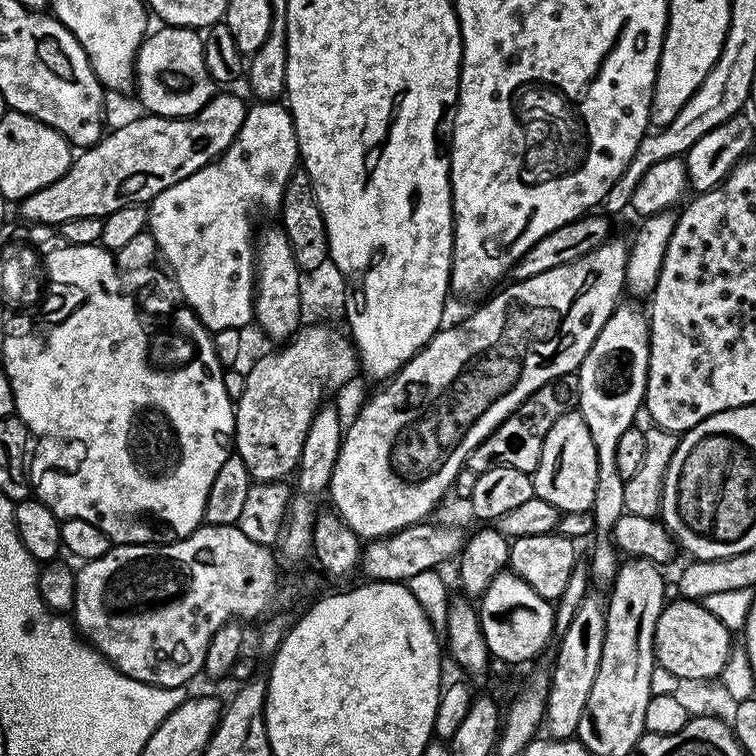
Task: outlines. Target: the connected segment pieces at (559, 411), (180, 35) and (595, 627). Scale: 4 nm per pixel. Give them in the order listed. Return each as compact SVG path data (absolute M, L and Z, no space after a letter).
M578 375L559 376L556 380L546 382L546 386L534 390L534 394L530 394L530 398L523 400L516 412L511 412L484 441L470 453L466 465L467 471L470 470L472 474L479 474L490 470L494 466L514 466L514 470L522 470L529 474L535 472L538 466L538 458L542 458L542 446L546 442L546 434L550 434L550 426L554 426L554 422L558 422L558 418L562 418L568 412L573 411L579 403Z
M195 28L160 29L145 36L136 52L134 93L145 113L154 116L192 116L209 104L214 85L204 61L204 38Z
M595 594L584 597L578 606L570 626L562 630L564 636L555 645L556 661L550 667L548 682L548 701L544 711L544 724L547 735L554 740L571 740L575 737L582 714L586 710L586 698L590 698L590 689L598 675L598 662L602 662L602 642L606 634L606 604Z

